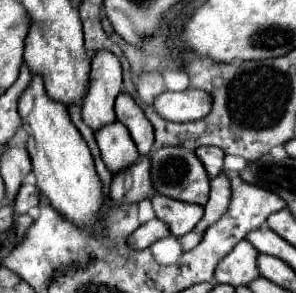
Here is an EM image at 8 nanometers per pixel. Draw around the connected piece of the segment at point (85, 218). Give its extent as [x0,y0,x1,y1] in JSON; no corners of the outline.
[18,74,104,226]

